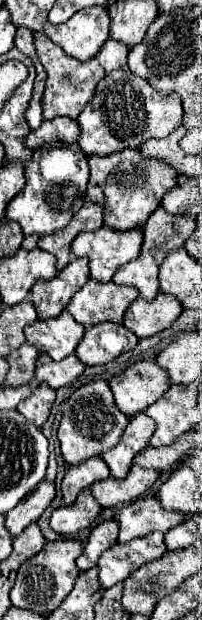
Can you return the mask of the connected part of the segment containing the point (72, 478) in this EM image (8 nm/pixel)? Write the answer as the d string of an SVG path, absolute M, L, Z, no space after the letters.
M102 457L86 459L80 465L68 465L66 475L62 481L62 499L66 505L72 505L78 497L78 493L84 487L90 487L94 481L102 481L110 475L108 465L102 461Z

